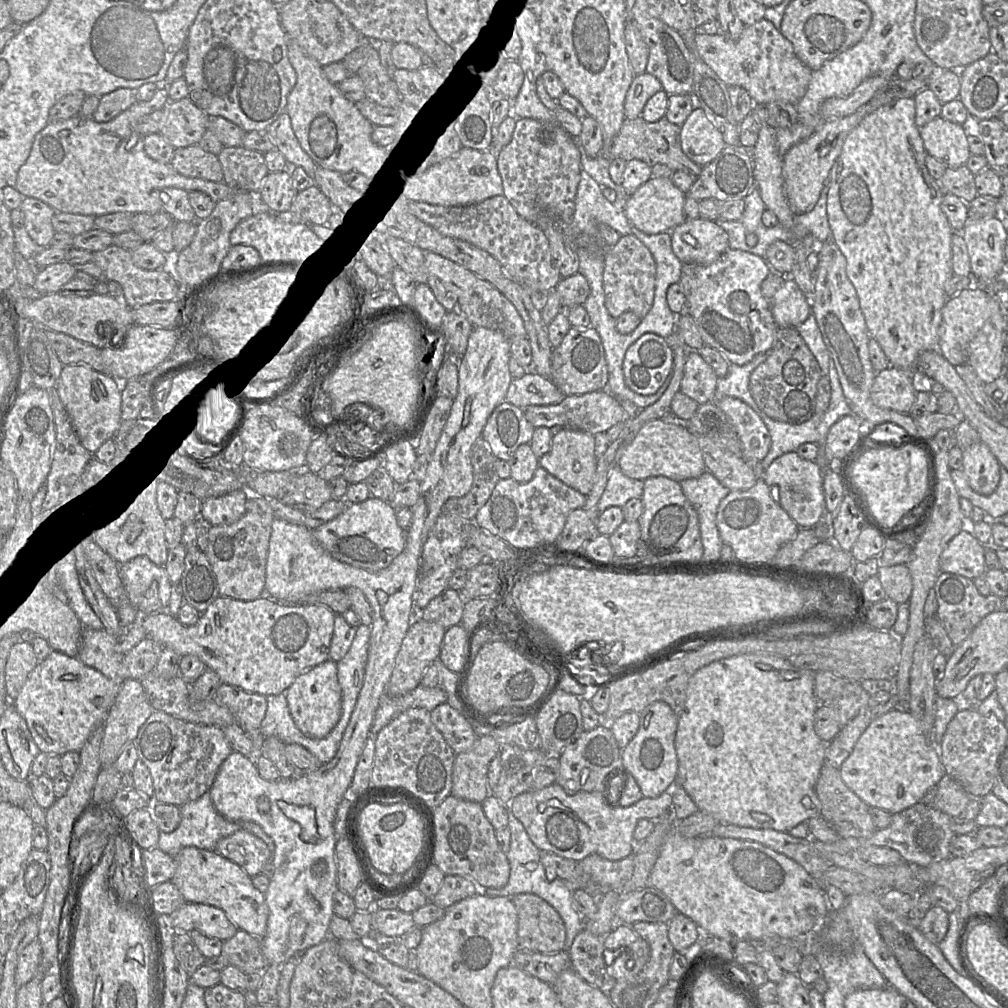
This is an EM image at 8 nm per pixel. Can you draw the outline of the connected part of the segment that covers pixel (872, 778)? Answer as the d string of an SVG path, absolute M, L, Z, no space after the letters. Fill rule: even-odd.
M905 708L893 709L875 719L862 733L852 753L840 767L843 782L854 794L869 807L880 808L890 814L900 813L919 803L944 775L939 749L928 740L918 721Z

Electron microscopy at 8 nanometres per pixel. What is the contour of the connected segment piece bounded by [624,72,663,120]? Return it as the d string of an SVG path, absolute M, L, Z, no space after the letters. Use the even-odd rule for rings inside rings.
M648 72L634 76L624 101L625 119L639 117L646 102L662 89L661 82Z

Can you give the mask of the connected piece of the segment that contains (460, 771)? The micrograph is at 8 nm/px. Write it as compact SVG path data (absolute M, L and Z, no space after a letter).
M484 735L469 750L456 754L451 795L480 804L487 795L492 795L487 783L488 766L500 750L501 746L491 735Z

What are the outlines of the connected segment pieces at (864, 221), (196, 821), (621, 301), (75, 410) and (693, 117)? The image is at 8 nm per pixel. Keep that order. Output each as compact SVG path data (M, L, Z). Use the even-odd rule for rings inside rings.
M910 97L899 99L893 104L880 107L867 115L845 139L841 153L830 171L828 177L829 190L827 193L829 226L836 245L846 259L846 274L856 290L869 335L877 340L889 359L891 366L909 372L915 372L915 362L922 351L938 348L942 308L948 300L945 292L945 283L953 275L952 236L955 232L941 209L944 192L938 181L930 175L927 169L925 163L927 152L920 135L920 129L915 123L915 114L915 100L913 97Z
M209 790L194 801L190 801L180 808L181 820L178 827L172 832L161 832L159 834L157 848L174 857L182 848L194 846L199 849L215 850L217 842L238 830L245 830L259 837L268 847L271 854L275 849L272 838L262 829L260 825L252 821L229 821L220 815L215 809Z
M634 235L622 236L604 255L603 290L605 306L613 318L633 312L643 319L652 307L655 293L656 263L650 250Z
M64 365L58 382L55 386L60 399L70 417L74 430L80 443L91 454L94 454L100 446L109 439L112 439L121 424L121 383L109 374L95 371L88 365Z
M699 107L681 125L680 141L683 152L696 164L707 165L725 148L720 130Z

